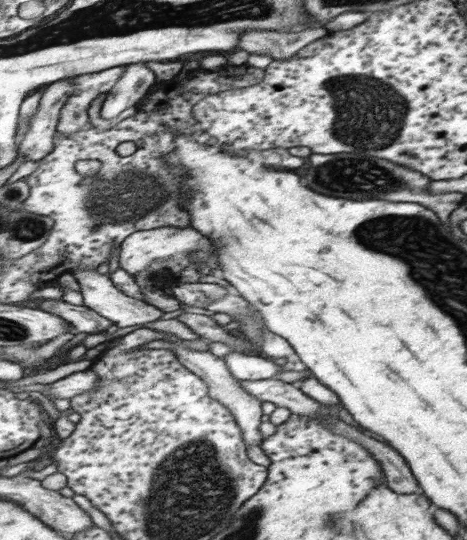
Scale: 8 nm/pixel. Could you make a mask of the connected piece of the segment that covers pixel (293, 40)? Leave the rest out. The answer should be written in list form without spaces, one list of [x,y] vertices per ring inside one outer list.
[[[317,26],[300,30],[273,31],[255,30],[245,32],[239,38],[239,48],[251,54],[269,54],[272,60],[283,60],[293,56],[306,44],[326,36],[327,30]]]

